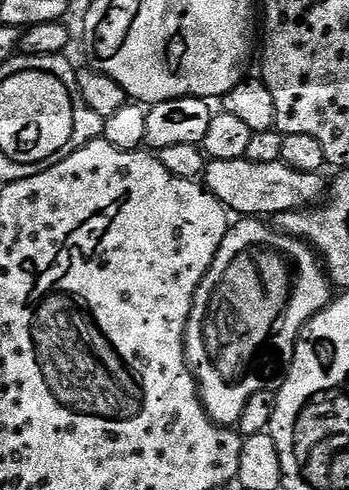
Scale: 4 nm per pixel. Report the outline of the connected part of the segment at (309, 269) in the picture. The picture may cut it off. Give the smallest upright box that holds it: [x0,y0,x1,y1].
[185,217,333,428]

